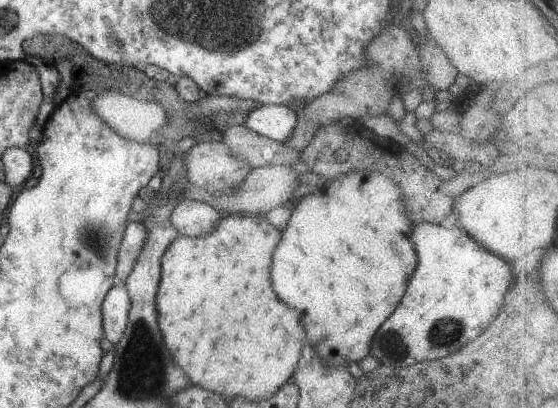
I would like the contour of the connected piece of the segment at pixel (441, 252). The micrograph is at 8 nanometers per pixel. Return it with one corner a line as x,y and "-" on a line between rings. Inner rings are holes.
419,223
413,226
411,241
418,258
417,268
399,306
375,333
369,349
369,355
393,370
427,360
444,359
461,349
465,343
479,337
497,317
503,295
511,285
511,267
497,255
477,245
477,241
473,241
473,237
469,237
458,225
446,229
439,224

